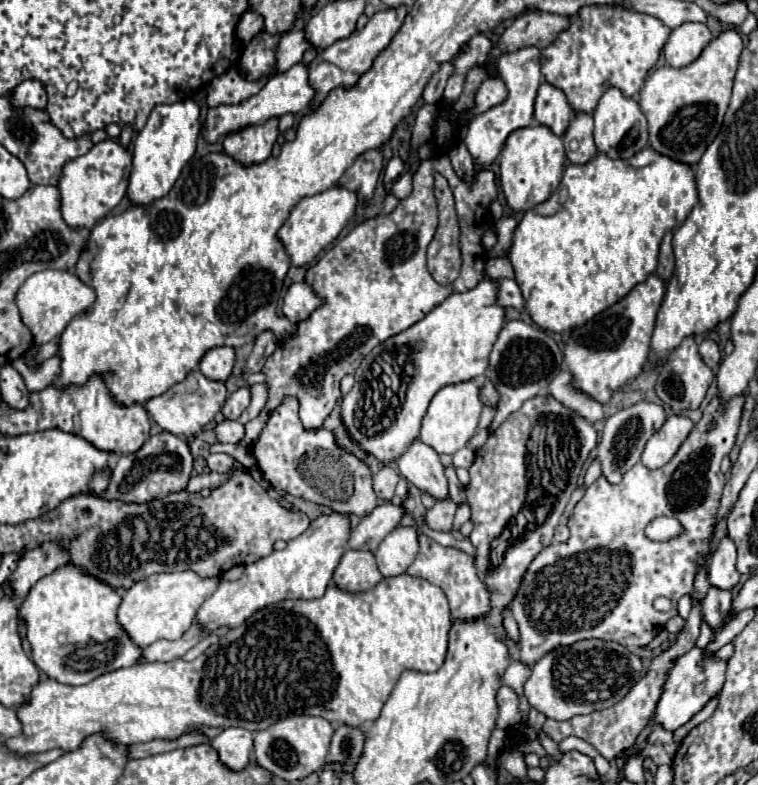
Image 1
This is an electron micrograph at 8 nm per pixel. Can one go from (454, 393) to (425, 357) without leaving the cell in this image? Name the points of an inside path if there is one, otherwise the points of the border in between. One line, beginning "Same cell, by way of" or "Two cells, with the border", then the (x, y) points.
Two cells, with the border (419, 437), (422, 420), (434, 394), (445, 385), (476, 379)

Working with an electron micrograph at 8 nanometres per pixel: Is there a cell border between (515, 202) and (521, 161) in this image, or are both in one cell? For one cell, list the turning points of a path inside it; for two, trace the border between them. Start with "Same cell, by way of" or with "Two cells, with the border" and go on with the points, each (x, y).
Same cell, by way of (528, 185)

